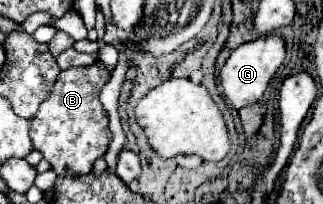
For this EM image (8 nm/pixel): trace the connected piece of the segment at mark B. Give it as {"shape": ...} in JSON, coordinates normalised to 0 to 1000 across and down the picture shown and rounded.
{"shape":[[[316,304],[192,343],[161,451],[93,588],[99,716],[136,765],[136,784],[180,863],[260,863],[285,833],[291,794],[328,755],[341,637],[303,461],[334,392],[341,353],[322,333]]]}

